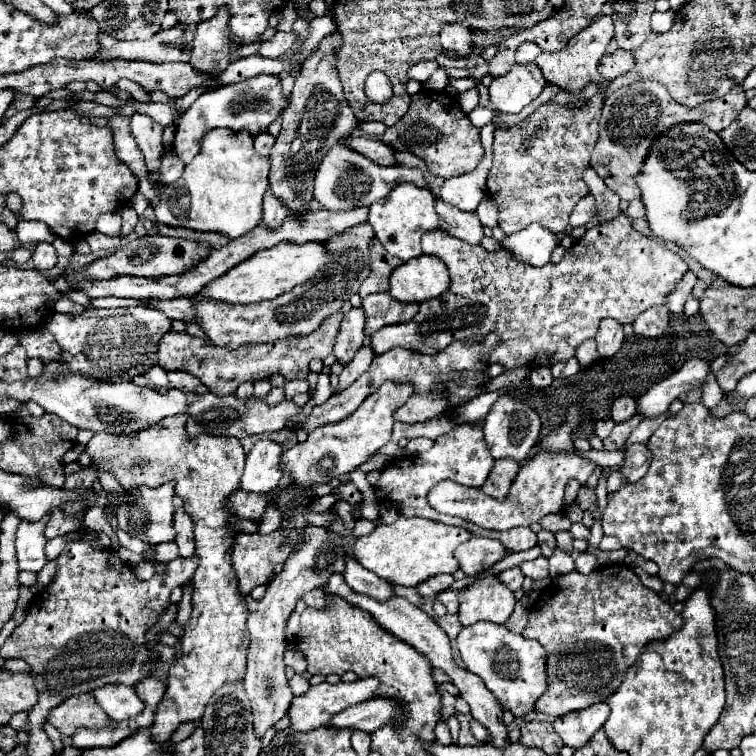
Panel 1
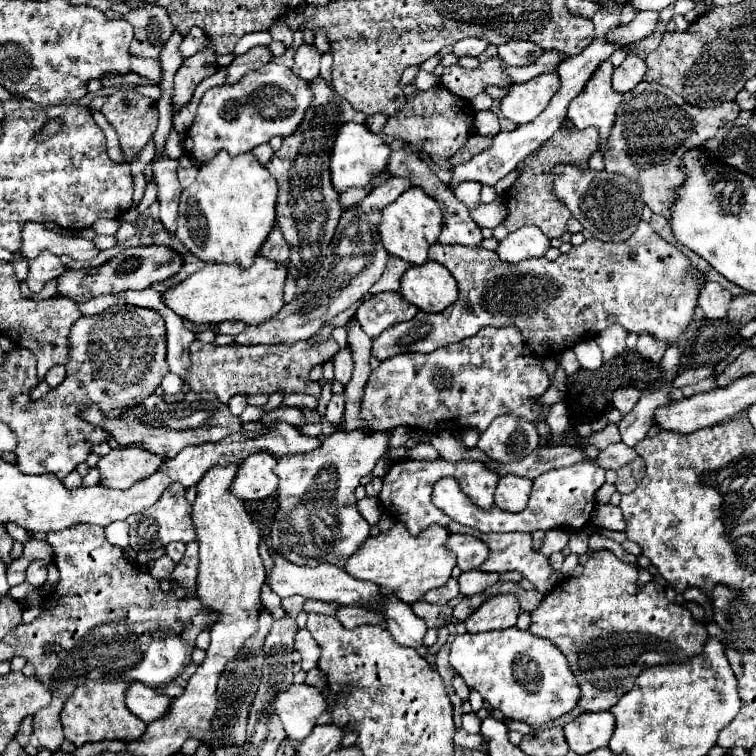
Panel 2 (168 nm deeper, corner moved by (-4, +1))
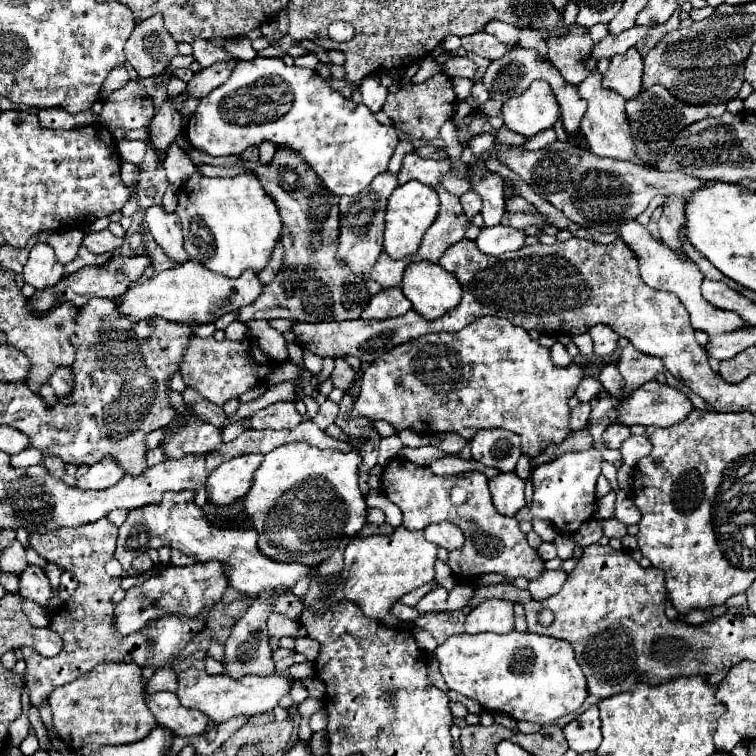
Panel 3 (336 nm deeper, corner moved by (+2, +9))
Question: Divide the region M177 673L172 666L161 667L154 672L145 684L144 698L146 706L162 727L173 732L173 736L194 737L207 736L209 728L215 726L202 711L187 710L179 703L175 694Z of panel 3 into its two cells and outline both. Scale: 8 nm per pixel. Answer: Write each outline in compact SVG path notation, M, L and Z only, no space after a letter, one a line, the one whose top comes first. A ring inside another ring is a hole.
M172 666L161 667L154 672L154 676L149 678L145 684L145 690L149 694L158 692L175 692L177 688L177 673Z
M175 692L144 693L146 706L162 727L173 732L173 736L194 737L207 736L209 728L215 726L202 711L187 710L179 703Z

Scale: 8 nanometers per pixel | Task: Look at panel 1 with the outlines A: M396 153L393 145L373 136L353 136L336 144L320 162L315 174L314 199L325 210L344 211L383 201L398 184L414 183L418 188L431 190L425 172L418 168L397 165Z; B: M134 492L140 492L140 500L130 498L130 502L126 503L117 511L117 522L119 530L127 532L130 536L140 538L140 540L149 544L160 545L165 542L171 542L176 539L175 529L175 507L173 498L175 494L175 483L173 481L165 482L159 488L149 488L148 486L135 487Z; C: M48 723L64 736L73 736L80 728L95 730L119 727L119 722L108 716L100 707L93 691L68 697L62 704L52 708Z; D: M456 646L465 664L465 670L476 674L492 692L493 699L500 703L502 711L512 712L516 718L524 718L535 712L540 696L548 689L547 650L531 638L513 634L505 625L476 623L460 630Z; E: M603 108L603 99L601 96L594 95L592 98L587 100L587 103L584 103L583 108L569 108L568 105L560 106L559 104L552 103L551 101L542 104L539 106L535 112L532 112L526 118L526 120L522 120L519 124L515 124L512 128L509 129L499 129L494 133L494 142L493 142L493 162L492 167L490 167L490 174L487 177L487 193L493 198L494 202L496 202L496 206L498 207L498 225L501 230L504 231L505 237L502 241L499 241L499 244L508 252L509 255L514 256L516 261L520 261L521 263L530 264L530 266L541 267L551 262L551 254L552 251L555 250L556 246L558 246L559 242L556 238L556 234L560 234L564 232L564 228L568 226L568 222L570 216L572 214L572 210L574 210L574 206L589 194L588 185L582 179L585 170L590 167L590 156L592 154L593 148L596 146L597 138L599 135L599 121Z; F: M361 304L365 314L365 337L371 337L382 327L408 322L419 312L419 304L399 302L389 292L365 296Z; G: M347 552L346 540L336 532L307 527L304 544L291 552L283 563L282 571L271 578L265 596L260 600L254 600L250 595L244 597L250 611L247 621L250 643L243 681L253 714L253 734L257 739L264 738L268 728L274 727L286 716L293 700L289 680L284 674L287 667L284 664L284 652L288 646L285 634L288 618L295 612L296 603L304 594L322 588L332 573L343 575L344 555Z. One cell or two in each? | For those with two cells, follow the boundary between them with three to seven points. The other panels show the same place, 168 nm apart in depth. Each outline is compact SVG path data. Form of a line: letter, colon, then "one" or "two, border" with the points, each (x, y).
A: two, border (343, 144), (380, 165), (396, 165)
B: one
C: one
D: one
E: two, border (505, 235), (533, 222), (537, 222), (554, 235)
F: one
G: one

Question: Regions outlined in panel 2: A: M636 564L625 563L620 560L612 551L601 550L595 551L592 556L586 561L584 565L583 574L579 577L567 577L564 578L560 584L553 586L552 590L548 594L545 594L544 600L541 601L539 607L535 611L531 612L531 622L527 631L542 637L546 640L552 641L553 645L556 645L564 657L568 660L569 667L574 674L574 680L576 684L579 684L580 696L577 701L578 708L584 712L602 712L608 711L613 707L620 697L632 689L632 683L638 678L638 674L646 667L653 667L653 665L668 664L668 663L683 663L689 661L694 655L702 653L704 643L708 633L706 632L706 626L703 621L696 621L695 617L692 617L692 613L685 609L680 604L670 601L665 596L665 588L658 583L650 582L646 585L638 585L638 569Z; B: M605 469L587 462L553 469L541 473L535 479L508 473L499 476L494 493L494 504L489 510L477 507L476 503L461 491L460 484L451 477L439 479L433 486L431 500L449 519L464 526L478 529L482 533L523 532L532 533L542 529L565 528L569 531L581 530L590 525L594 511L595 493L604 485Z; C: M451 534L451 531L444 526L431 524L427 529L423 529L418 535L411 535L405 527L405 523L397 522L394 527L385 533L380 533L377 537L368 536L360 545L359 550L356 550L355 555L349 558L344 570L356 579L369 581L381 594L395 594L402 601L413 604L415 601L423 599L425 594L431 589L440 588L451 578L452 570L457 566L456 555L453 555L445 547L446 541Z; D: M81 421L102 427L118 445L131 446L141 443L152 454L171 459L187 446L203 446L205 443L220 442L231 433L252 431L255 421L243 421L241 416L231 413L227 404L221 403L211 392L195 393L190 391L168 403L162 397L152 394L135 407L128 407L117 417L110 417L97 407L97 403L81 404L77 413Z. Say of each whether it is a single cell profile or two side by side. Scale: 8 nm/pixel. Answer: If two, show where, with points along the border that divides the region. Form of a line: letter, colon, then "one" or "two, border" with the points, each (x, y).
A: one
B: two, border (533, 480), (527, 503), (523, 509), (518, 512), (512, 512), (503, 510), (494, 504)
C: one
D: one

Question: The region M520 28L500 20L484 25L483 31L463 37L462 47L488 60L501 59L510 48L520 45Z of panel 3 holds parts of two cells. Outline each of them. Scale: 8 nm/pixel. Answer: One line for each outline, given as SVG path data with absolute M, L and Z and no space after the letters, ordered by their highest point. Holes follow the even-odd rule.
M492 20L483 29L486 33L494 35L499 41L503 41L510 48L516 48L520 45L520 28L500 20Z
M484 30L463 37L461 40L461 45L466 51L480 55L480 57L488 60L501 59L510 50L507 44L499 41L494 35L486 33Z

